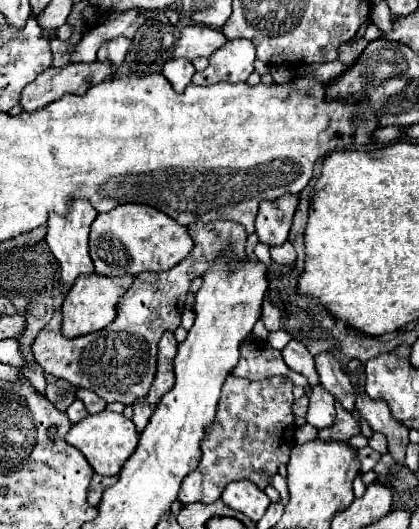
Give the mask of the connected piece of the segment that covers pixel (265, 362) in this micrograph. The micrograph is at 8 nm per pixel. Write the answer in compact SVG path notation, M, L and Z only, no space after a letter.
M249 342L241 346L241 360L233 370L235 376L247 380L263 380L271 376L285 376L295 386L305 388L309 382L299 372L289 370L289 366L281 360L281 352L271 348L267 342Z

